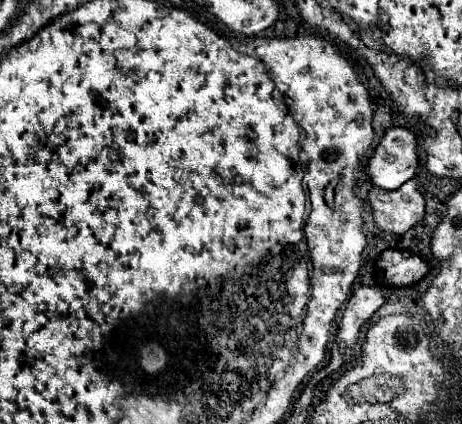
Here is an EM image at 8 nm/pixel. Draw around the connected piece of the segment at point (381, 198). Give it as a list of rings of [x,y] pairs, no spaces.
[[[415,180],[405,182],[393,192],[371,188],[369,202],[375,226],[391,234],[405,234],[411,226],[419,224],[425,214],[425,200],[417,190]]]

